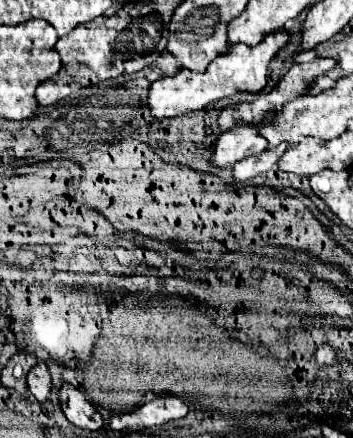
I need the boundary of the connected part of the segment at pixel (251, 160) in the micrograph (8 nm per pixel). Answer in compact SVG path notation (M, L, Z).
M248 157L242 159L238 163L232 165L232 181L234 183L246 183L250 179L254 179L258 175L258 159L256 157Z

